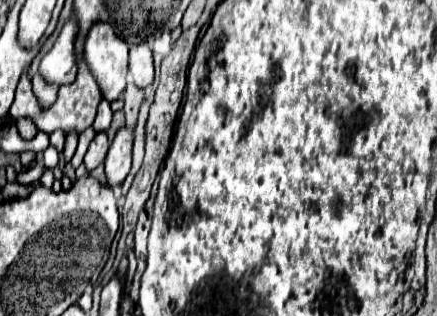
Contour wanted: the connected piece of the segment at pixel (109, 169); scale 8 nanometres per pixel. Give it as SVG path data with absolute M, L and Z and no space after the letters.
M123 127L117 131L105 157L105 175L109 187L121 185L125 181L131 169L131 157L133 157L133 133L131 129Z

